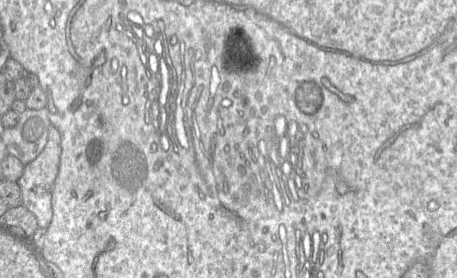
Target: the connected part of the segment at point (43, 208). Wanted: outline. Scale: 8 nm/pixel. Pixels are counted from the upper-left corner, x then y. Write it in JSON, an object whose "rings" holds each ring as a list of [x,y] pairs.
{"rings":[[[50,126],[47,143],[42,152],[24,166],[17,181],[22,206],[34,214],[38,227],[47,229],[52,219],[52,190],[58,174],[61,156],[61,135]]]}

